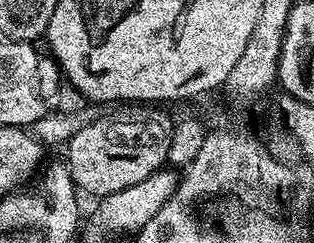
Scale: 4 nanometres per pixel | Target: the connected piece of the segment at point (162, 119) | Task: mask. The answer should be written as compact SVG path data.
M128 106L125 112L117 116L97 115L91 124L87 124L70 138L66 145L66 163L72 180L81 193L89 192L95 198L103 198L118 190L126 190L126 186L134 186L134 182L142 182L142 178L150 178L159 168L168 164L168 151L172 141L174 127L173 117L168 117L160 106Z

